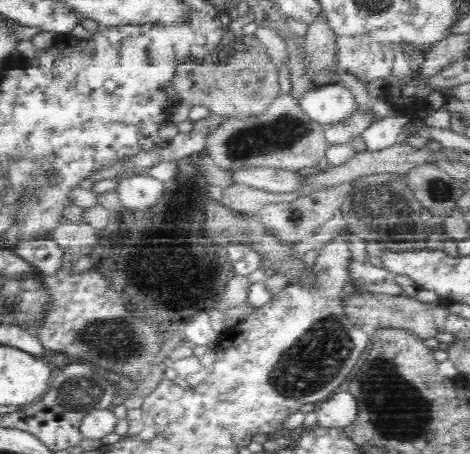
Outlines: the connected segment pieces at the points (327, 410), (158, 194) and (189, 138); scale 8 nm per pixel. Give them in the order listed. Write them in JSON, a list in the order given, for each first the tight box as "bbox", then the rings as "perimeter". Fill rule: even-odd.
[{"bbox":[315,392,358,430],"perimeter":[[[346,392],[333,393],[326,401],[317,405],[318,420],[315,426],[321,430],[343,430],[352,425],[358,415],[354,396]]]},{"bbox":[117,176,164,212],"perimeter":[[[144,176],[128,177],[119,184],[117,192],[129,212],[150,212],[164,194],[164,183]]]},{"bbox":[95,114,229,180],"perimeter":[[[209,114],[206,118],[200,119],[193,123],[193,129],[189,133],[178,133],[171,139],[171,143],[165,149],[156,149],[149,153],[140,153],[135,156],[131,165],[125,167],[108,167],[101,173],[97,174],[95,180],[106,180],[112,178],[124,170],[131,168],[150,168],[156,166],[162,160],[179,160],[184,156],[188,156],[206,149],[208,136],[220,128],[228,118],[229,114]]]}]

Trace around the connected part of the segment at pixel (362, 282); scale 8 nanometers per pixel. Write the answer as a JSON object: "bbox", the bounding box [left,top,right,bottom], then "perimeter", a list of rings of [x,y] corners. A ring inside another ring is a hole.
{"bbox":[349,261,405,295],"perimeter":[[[354,261],[351,266],[349,281],[362,292],[374,292],[390,295],[405,295],[402,286],[395,281],[396,273],[390,269],[379,270],[369,263]]]}

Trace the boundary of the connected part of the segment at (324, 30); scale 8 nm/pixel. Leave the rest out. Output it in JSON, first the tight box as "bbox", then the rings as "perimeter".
{"bbox":[303,24,346,87],"perimeter":[[[311,24],[303,44],[308,50],[313,84],[318,87],[341,84],[340,75],[346,71],[338,63],[337,34],[329,25]]]}

